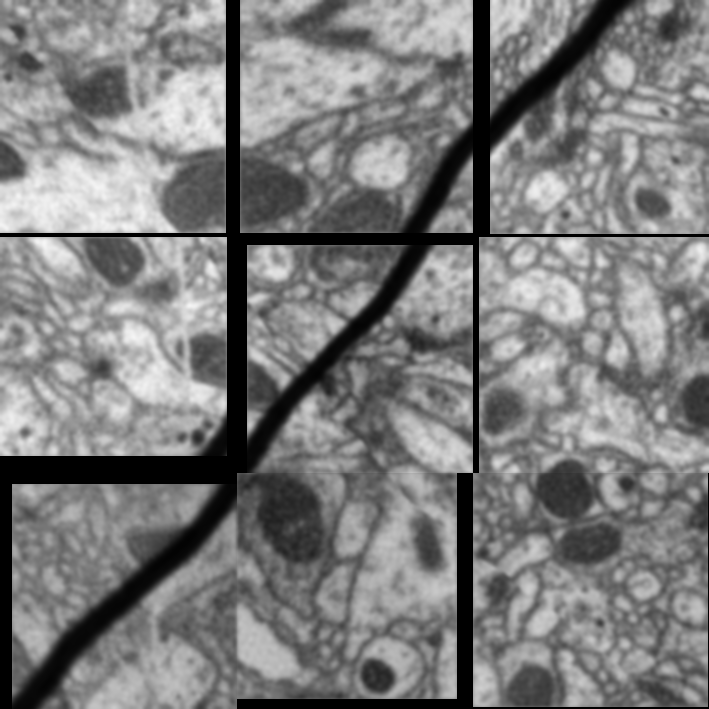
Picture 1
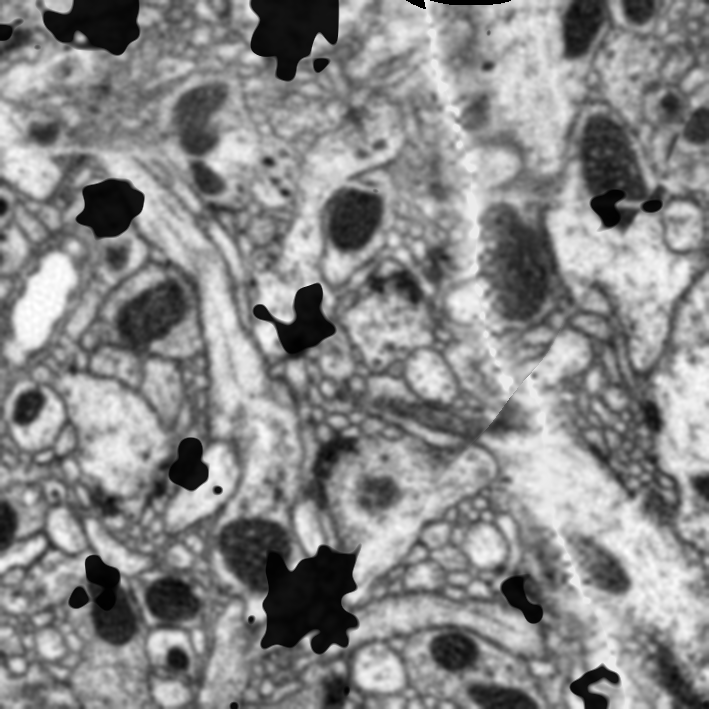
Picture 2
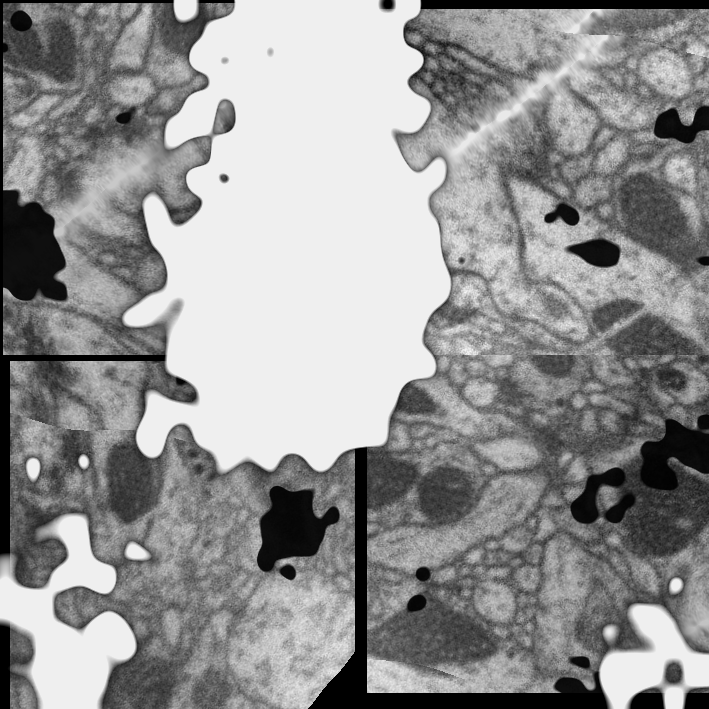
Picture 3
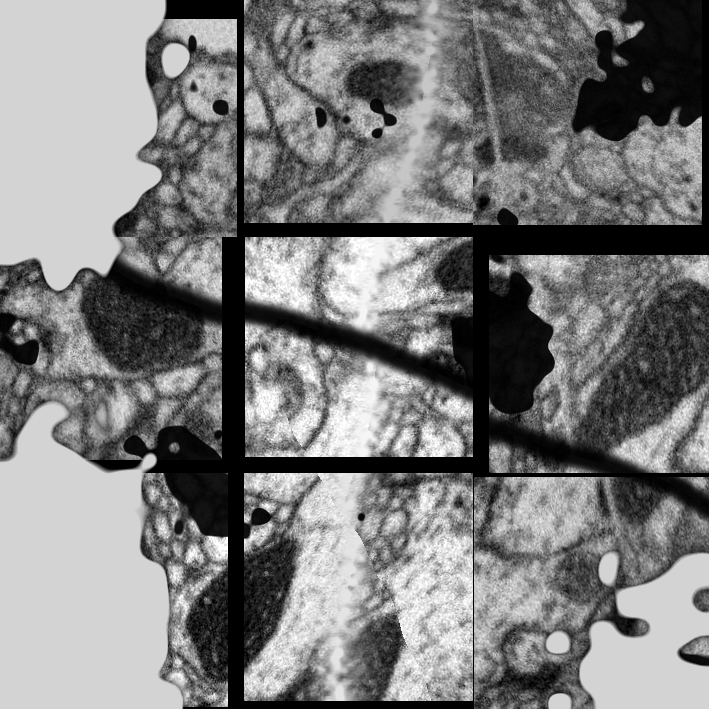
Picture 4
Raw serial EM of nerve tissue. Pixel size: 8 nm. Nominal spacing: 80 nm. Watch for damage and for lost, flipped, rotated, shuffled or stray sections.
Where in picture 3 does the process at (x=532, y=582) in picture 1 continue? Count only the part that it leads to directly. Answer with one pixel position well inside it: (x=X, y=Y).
(x=135, y=88)

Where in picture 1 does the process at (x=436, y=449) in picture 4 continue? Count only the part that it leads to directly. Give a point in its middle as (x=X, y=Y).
(x=381, y=163)

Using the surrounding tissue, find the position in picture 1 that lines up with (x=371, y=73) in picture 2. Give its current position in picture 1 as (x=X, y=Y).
(x=67, y=357)

